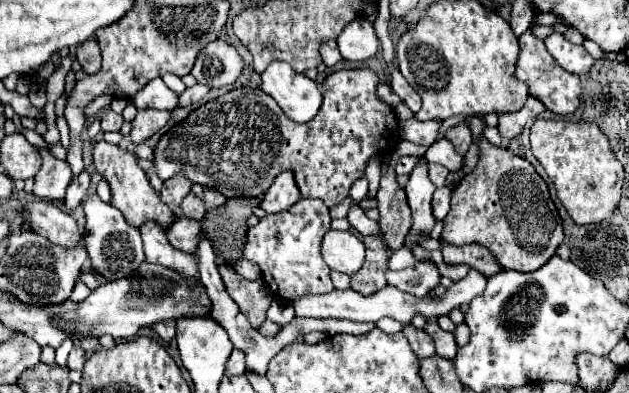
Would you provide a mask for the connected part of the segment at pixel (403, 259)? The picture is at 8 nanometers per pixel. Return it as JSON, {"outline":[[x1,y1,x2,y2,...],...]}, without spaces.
{"outline":[[401,247,397,253,393,253,393,257,389,259,389,265,391,265,391,269,393,271,397,271,397,269,405,269,405,265,415,265,417,263,417,259,413,257,413,253,409,253,409,249,405,249,405,247]]}

